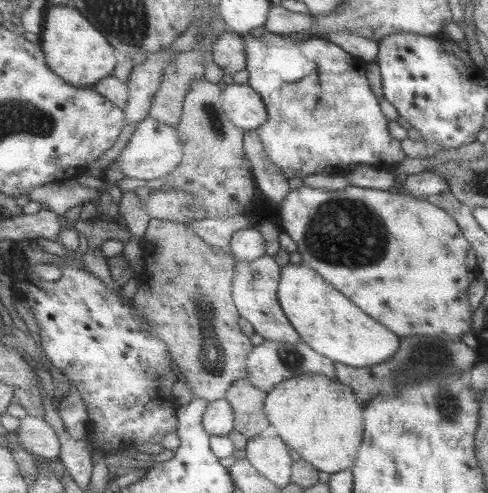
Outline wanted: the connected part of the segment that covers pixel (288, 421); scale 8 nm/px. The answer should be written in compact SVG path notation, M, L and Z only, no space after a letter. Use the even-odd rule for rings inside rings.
M310 372L297 378L284 380L268 392L265 403L270 423L276 428L278 435L295 450L302 459L310 462L320 471L327 472L331 476L335 473L351 469L359 448L363 444L363 408L357 404L357 396L351 392L351 387L330 376Z

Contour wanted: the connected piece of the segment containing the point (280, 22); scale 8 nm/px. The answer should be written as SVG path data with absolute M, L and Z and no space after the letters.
M280 5L273 7L269 12L268 21L264 24L264 28L272 33L282 35L305 32L315 36L314 24L313 15L291 12Z

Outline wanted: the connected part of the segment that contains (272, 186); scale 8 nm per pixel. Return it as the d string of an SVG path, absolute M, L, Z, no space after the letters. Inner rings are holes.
M246 131L245 152L253 165L253 174L257 177L258 187L270 202L280 207L291 190L285 173L271 160L261 135L256 131Z

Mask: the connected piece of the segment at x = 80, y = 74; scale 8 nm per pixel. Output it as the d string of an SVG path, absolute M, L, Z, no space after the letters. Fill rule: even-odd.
M74 2L52 4L48 8L40 44L46 52L48 65L53 72L76 87L93 87L104 78L113 75L121 59L119 51L109 42L108 36L78 10Z

